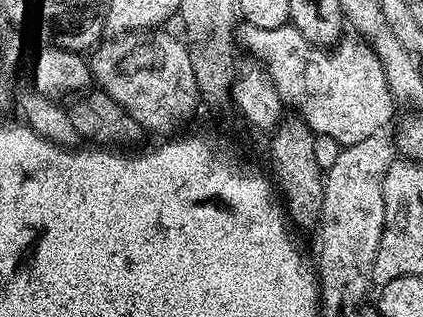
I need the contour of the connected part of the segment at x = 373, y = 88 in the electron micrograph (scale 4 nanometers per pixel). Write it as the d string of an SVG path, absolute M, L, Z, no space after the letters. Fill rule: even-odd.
M243 22L237 29L237 42L262 59L261 66L283 104L293 109L315 136L332 137L343 148L385 132L396 108L380 57L365 39L353 38L343 37L326 50L315 47L292 25L260 29Z

